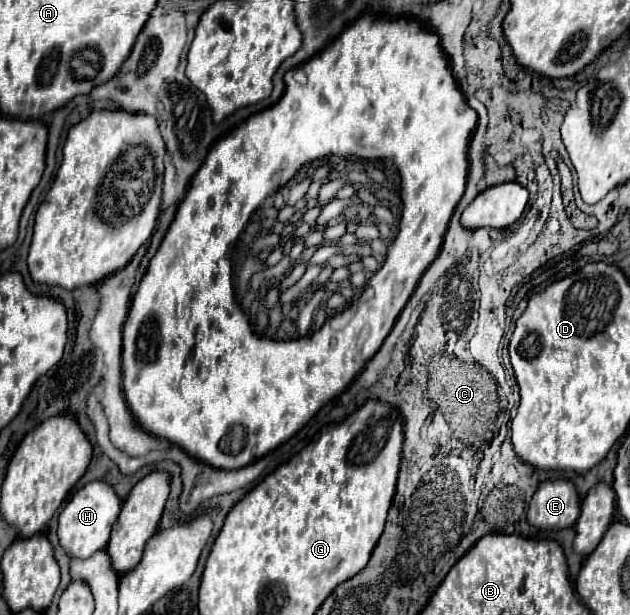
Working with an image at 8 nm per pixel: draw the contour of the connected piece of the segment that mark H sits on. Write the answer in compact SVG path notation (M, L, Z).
M96 480L80 488L58 516L58 538L64 552L70 554L72 558L90 558L94 552L106 548L112 526L118 520L120 508L122 502L108 482Z

